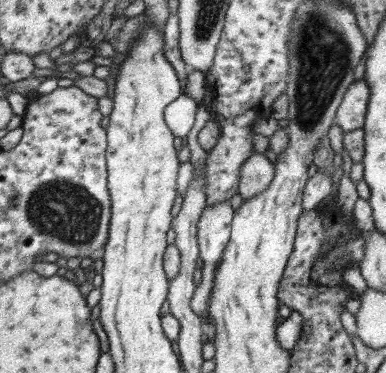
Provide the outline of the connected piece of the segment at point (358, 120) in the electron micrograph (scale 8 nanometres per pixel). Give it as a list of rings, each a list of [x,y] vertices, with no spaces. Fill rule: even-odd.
[[[363,80],[352,82],[350,87],[346,90],[342,103],[338,106],[335,117],[336,125],[339,125],[343,129],[344,133],[363,129],[369,93],[370,90],[368,84]]]

